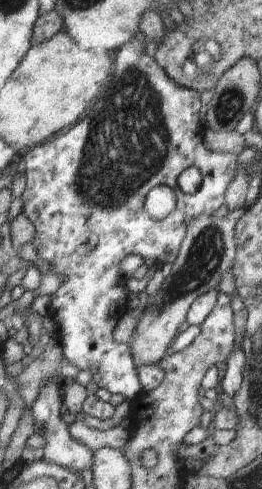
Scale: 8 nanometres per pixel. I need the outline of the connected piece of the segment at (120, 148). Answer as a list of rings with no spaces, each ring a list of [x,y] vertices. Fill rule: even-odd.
[[[137,33],[128,43],[125,43],[121,48],[117,49],[112,54],[112,73],[110,79],[105,83],[102,93],[95,99],[94,103],[89,107],[86,114],[80,119],[77,124],[74,124],[67,133],[55,137],[53,141],[49,143],[38,144],[33,146],[23,161],[25,162],[25,168],[27,176],[27,186],[23,195],[20,197],[22,200],[22,213],[25,217],[29,218],[29,221],[35,225],[35,239],[33,239],[33,248],[37,250],[39,258],[44,259],[47,263],[55,266],[55,273],[59,275],[66,275],[67,281],[51,295],[51,305],[48,315],[55,318],[59,323],[59,341],[62,343],[64,350],[64,357],[71,365],[79,368],[80,371],[88,369],[89,373],[93,374],[93,383],[97,385],[97,388],[106,389],[111,394],[121,394],[127,400],[133,400],[141,391],[142,387],[138,379],[138,373],[132,354],[130,353],[129,345],[119,345],[114,341],[113,332],[118,324],[120,318],[122,318],[129,311],[129,303],[126,295],[119,295],[119,283],[115,281],[117,279],[117,271],[119,270],[120,263],[129,254],[135,253],[135,241],[141,241],[141,249],[137,251],[137,255],[141,256],[143,253],[157,253],[159,257],[159,263],[164,266],[167,263],[174,263],[177,260],[180,253],[180,246],[186,235],[186,226],[188,221],[195,215],[203,214],[217,214],[225,207],[225,193],[228,191],[231,183],[234,181],[238,171],[239,159],[236,154],[225,153],[217,154],[213,151],[208,151],[203,146],[203,131],[204,127],[200,123],[200,109],[202,107],[200,101],[201,93],[177,86],[171,79],[161,70],[161,67],[157,64],[157,61],[147,55],[146,51],[147,39],[145,35]],[[195,167],[199,169],[201,173],[201,186],[197,189],[197,192],[193,194],[185,194],[179,185],[177,185],[177,179],[179,175],[188,168]],[[165,185],[166,187],[174,190],[176,198],[176,209],[166,219],[155,220],[152,219],[145,210],[144,200],[147,193],[155,187]]]

